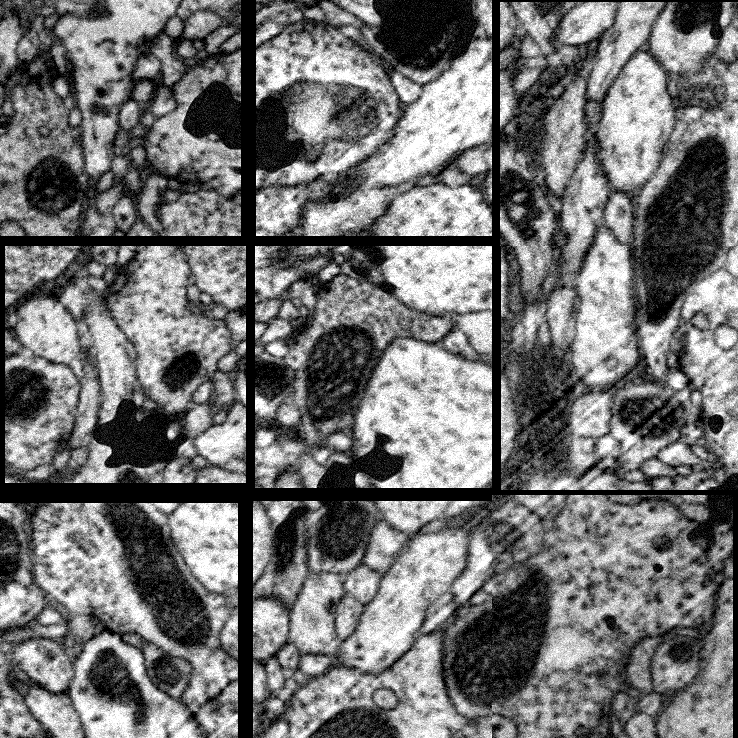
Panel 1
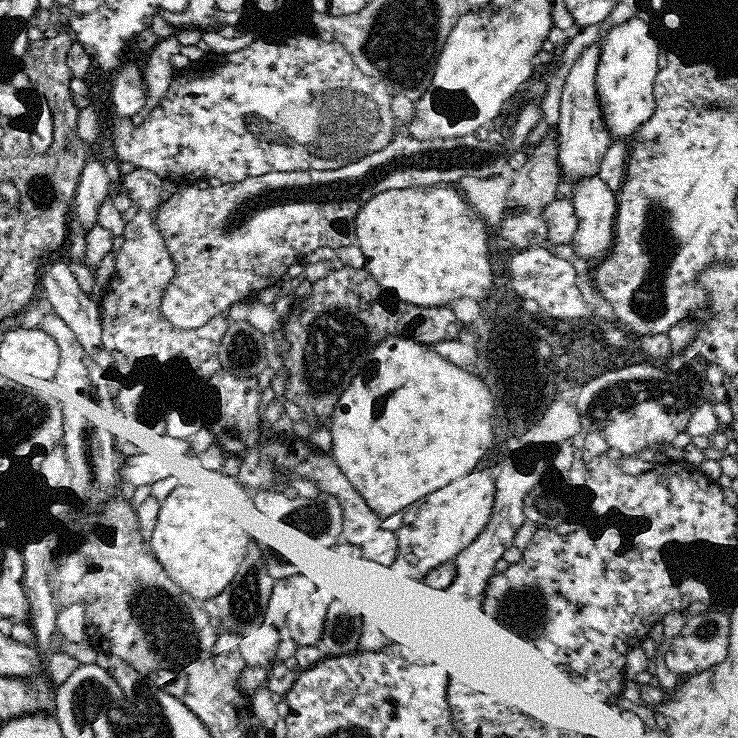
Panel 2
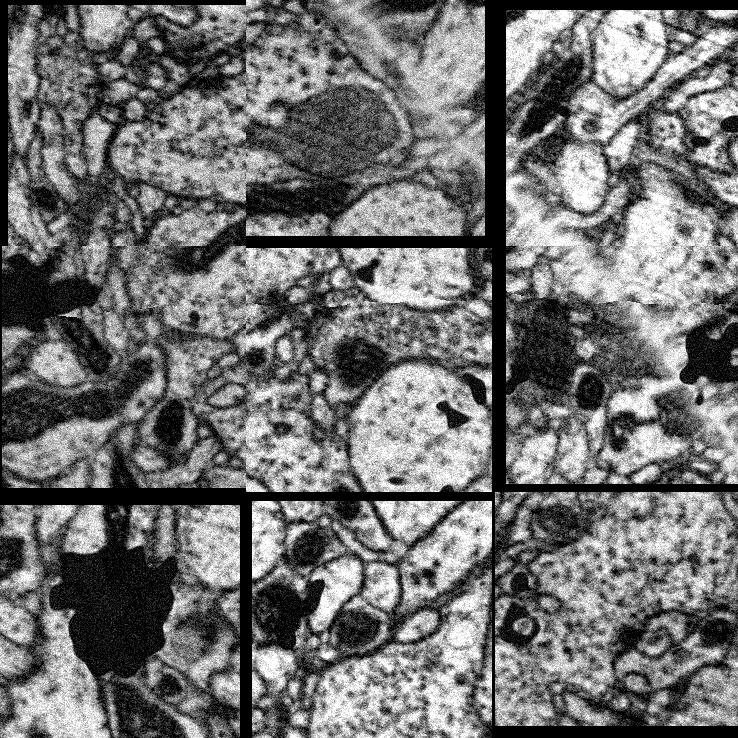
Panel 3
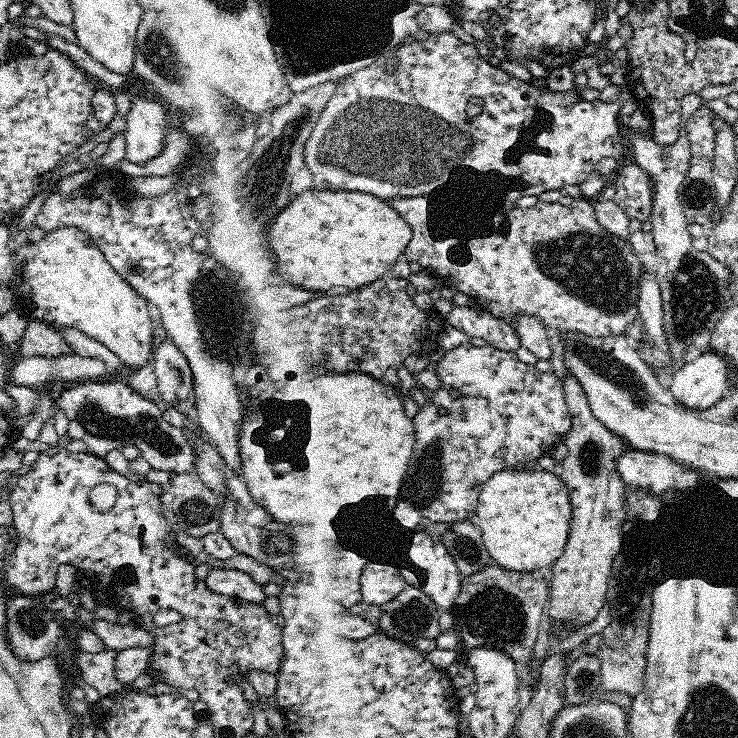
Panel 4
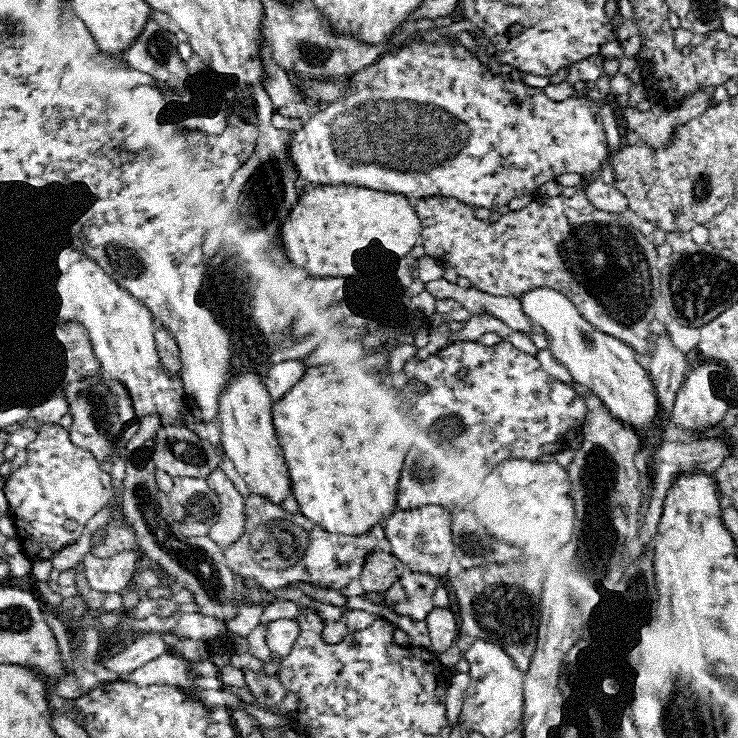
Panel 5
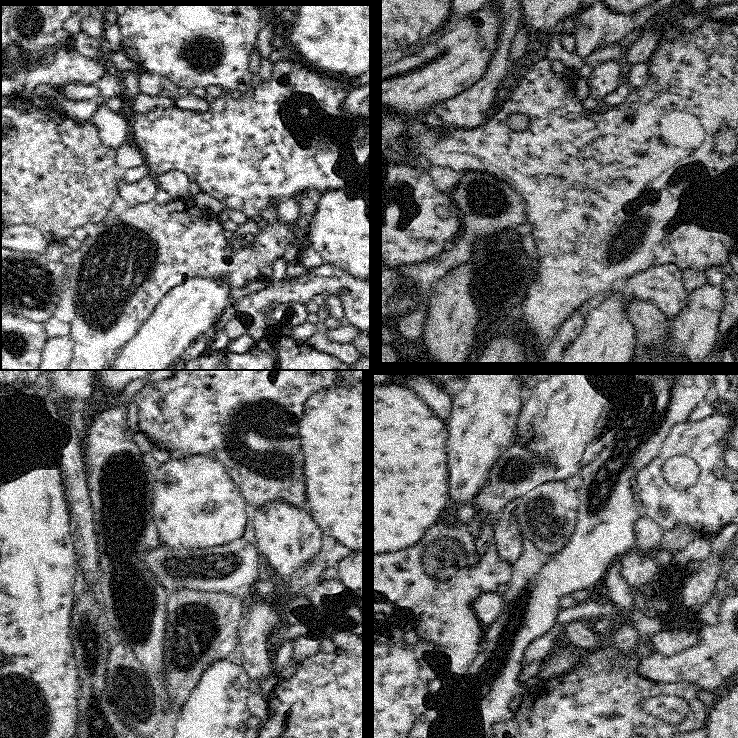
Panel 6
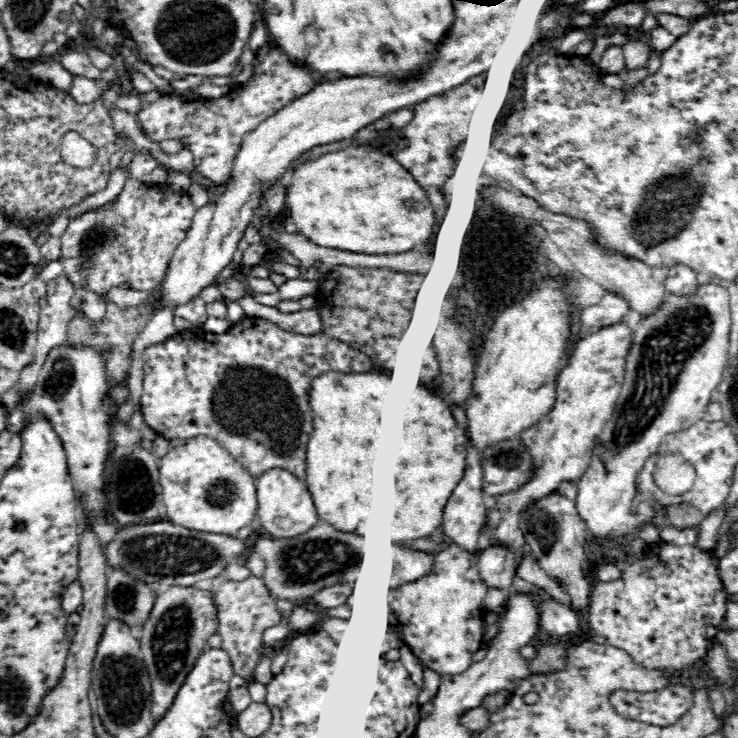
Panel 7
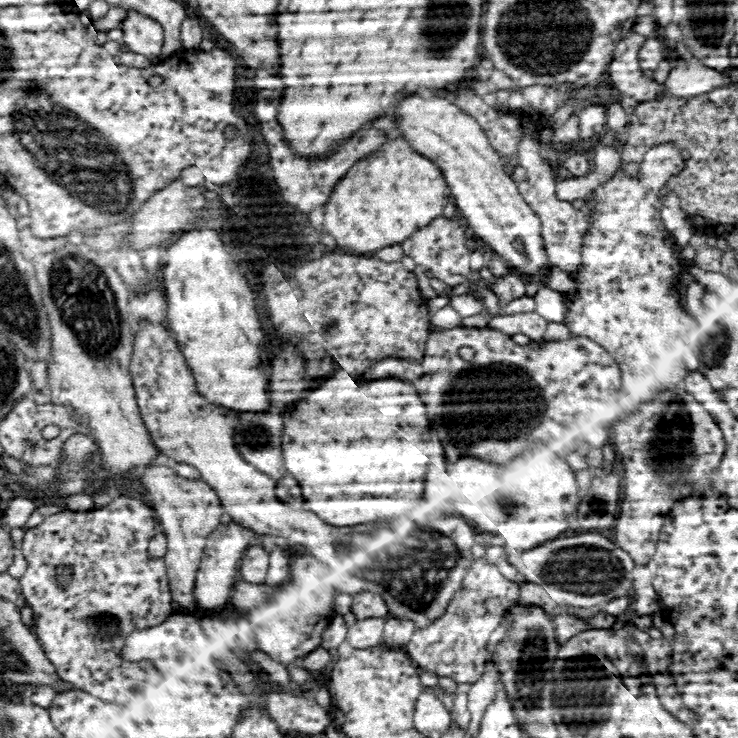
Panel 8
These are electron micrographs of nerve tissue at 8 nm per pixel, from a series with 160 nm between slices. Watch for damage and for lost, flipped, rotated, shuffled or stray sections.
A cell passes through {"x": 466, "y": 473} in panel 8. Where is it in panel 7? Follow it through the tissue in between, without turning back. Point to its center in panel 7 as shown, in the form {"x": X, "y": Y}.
{"x": 285, "y": 510}

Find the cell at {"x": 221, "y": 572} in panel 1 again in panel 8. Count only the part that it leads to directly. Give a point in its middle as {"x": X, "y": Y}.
{"x": 525, "y": 501}

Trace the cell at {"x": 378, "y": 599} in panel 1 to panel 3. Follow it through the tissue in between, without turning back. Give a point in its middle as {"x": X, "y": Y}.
{"x": 463, "y": 542}

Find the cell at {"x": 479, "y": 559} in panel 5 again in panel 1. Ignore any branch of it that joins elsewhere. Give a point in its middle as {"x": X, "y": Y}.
{"x": 338, "y": 535}

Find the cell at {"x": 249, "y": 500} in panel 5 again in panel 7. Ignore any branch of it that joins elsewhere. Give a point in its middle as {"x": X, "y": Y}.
{"x": 440, "y": 617}

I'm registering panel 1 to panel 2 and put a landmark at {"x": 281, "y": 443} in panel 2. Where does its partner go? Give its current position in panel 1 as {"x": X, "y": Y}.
{"x": 296, "y": 440}

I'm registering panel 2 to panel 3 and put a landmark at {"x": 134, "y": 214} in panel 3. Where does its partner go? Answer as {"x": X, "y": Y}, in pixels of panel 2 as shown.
{"x": 125, "y": 199}

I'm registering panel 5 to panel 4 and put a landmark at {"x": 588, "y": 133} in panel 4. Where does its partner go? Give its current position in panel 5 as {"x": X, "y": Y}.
{"x": 592, "y": 130}

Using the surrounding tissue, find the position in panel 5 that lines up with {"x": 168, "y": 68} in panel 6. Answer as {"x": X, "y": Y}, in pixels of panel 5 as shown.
{"x": 567, "y": 60}

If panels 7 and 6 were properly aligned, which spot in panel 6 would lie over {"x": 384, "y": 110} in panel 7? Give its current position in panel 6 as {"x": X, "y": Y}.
{"x": 399, "y": 112}

